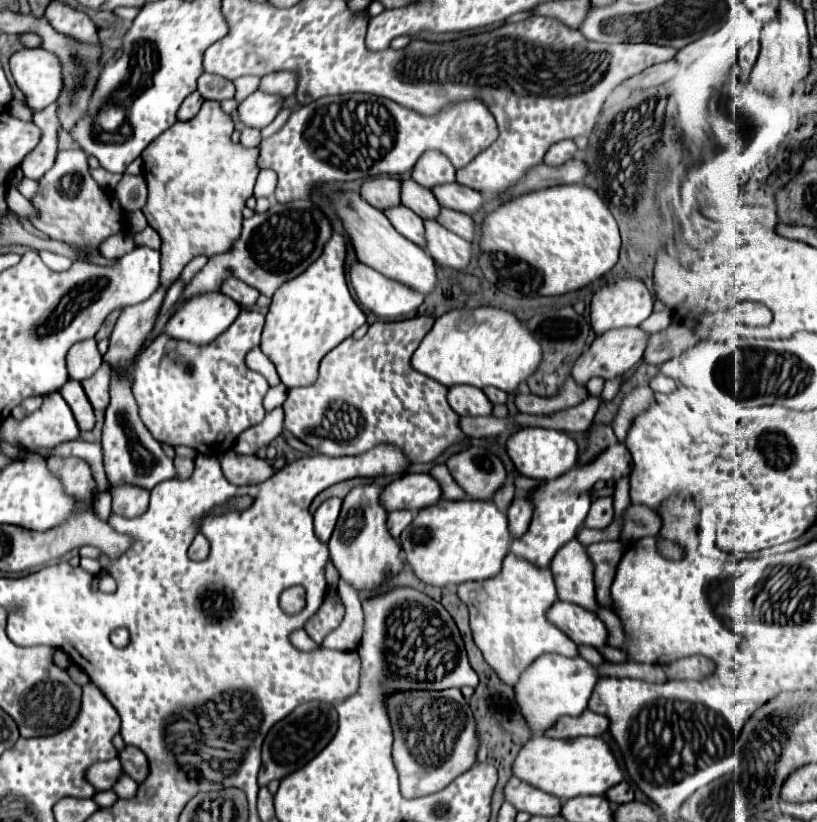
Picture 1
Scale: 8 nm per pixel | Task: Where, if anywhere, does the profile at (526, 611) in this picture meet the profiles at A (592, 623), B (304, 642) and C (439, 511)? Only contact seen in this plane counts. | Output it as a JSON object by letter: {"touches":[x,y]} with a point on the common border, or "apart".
{"A":{"touches":[558,627]},"B":"apart","C":{"touches":[488,577]}}

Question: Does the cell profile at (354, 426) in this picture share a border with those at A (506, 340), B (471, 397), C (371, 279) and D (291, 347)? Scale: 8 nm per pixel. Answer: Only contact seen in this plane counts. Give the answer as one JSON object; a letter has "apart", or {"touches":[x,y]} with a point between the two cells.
{"A":{"touches":[420,371]},"B":{"touches":[451,405]},"C":{"touches":[398,318]},"D":{"touches":[319,365]}}

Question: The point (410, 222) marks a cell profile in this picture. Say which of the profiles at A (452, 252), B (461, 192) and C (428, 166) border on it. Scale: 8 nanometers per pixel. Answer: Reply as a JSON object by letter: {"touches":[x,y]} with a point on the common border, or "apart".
{"A":{"touches":[424,232]},"B":"apart","C":"apart"}

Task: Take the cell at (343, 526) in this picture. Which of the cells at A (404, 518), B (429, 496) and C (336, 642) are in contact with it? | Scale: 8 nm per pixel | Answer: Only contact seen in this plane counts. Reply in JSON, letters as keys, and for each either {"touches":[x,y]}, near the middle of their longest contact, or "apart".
{"A":{"touches":[387,527]},"B":{"touches":[381,502]},"C":{"touches":[350,585]}}

